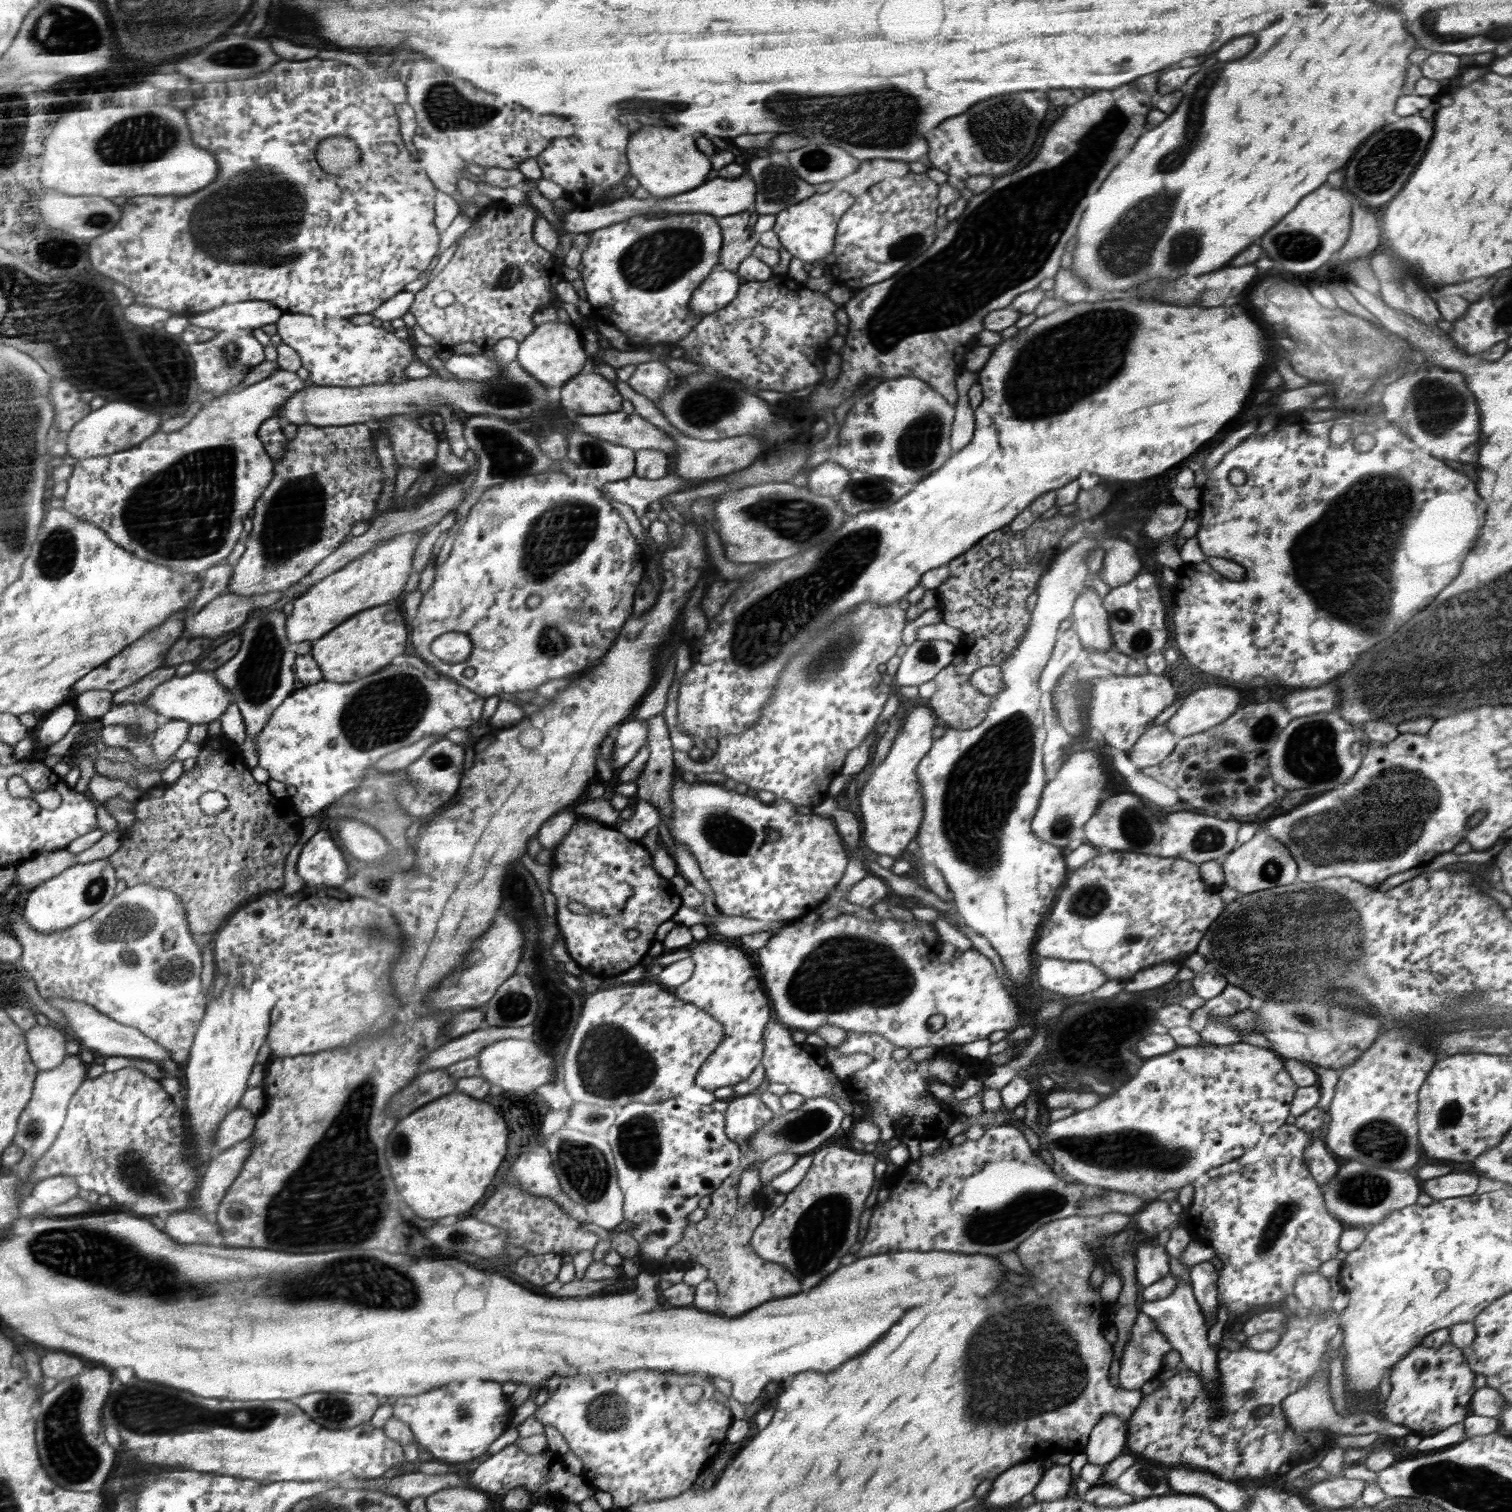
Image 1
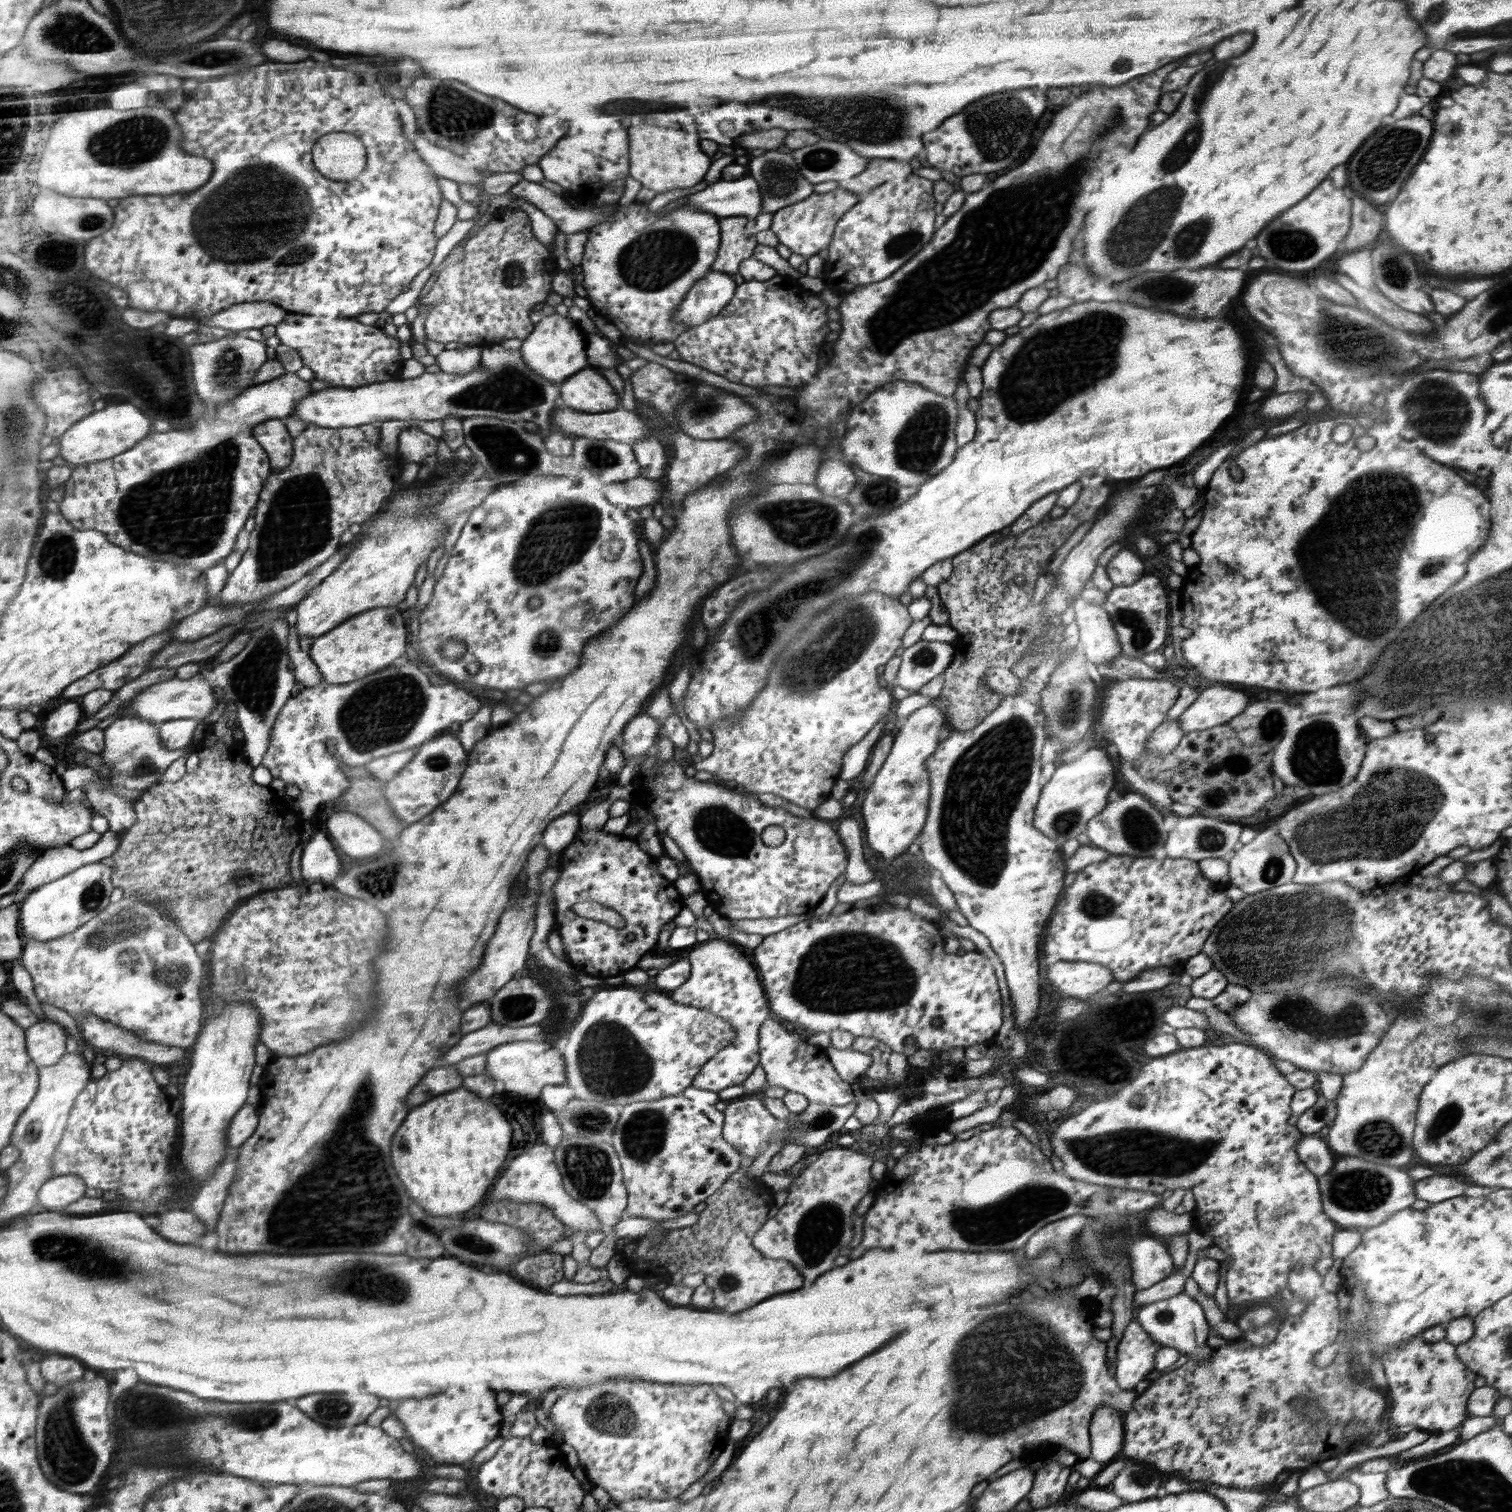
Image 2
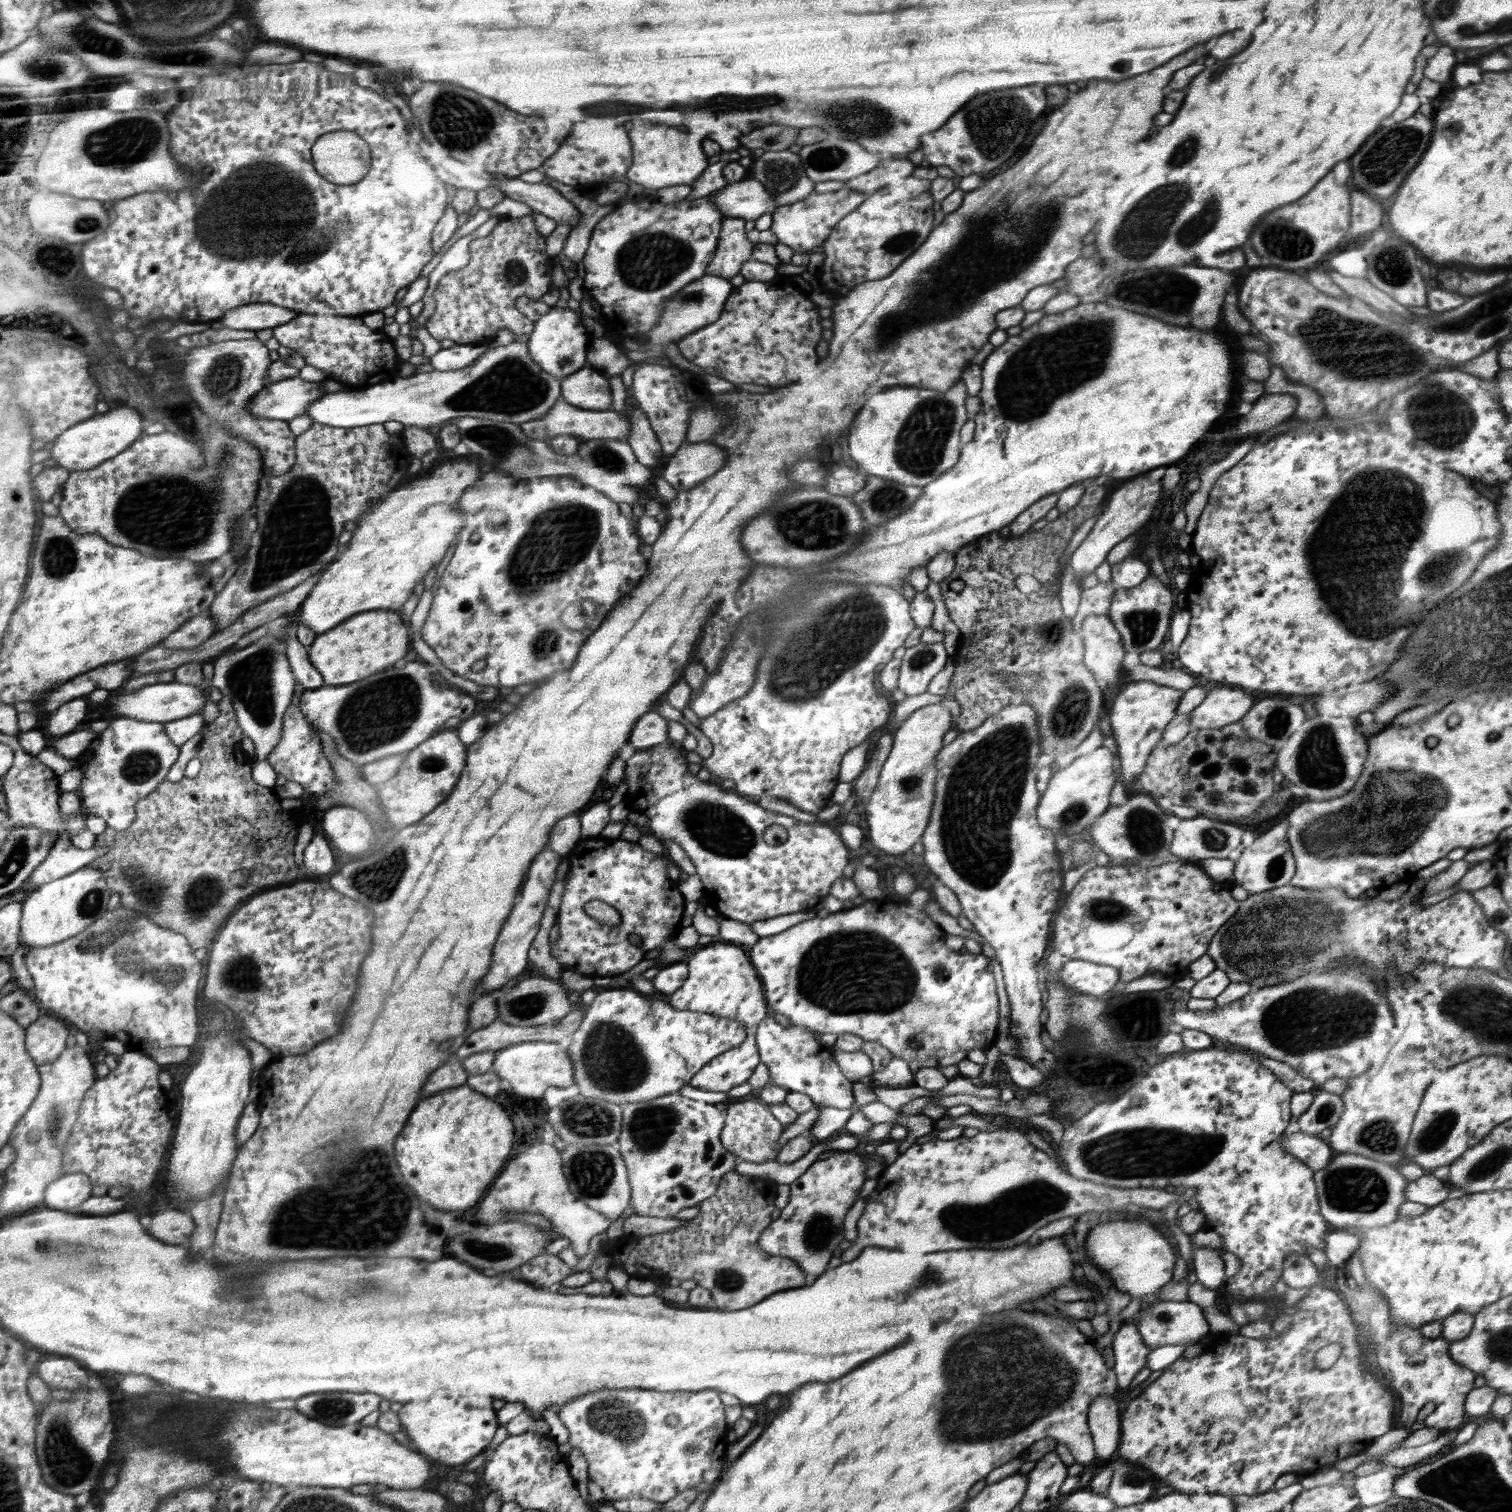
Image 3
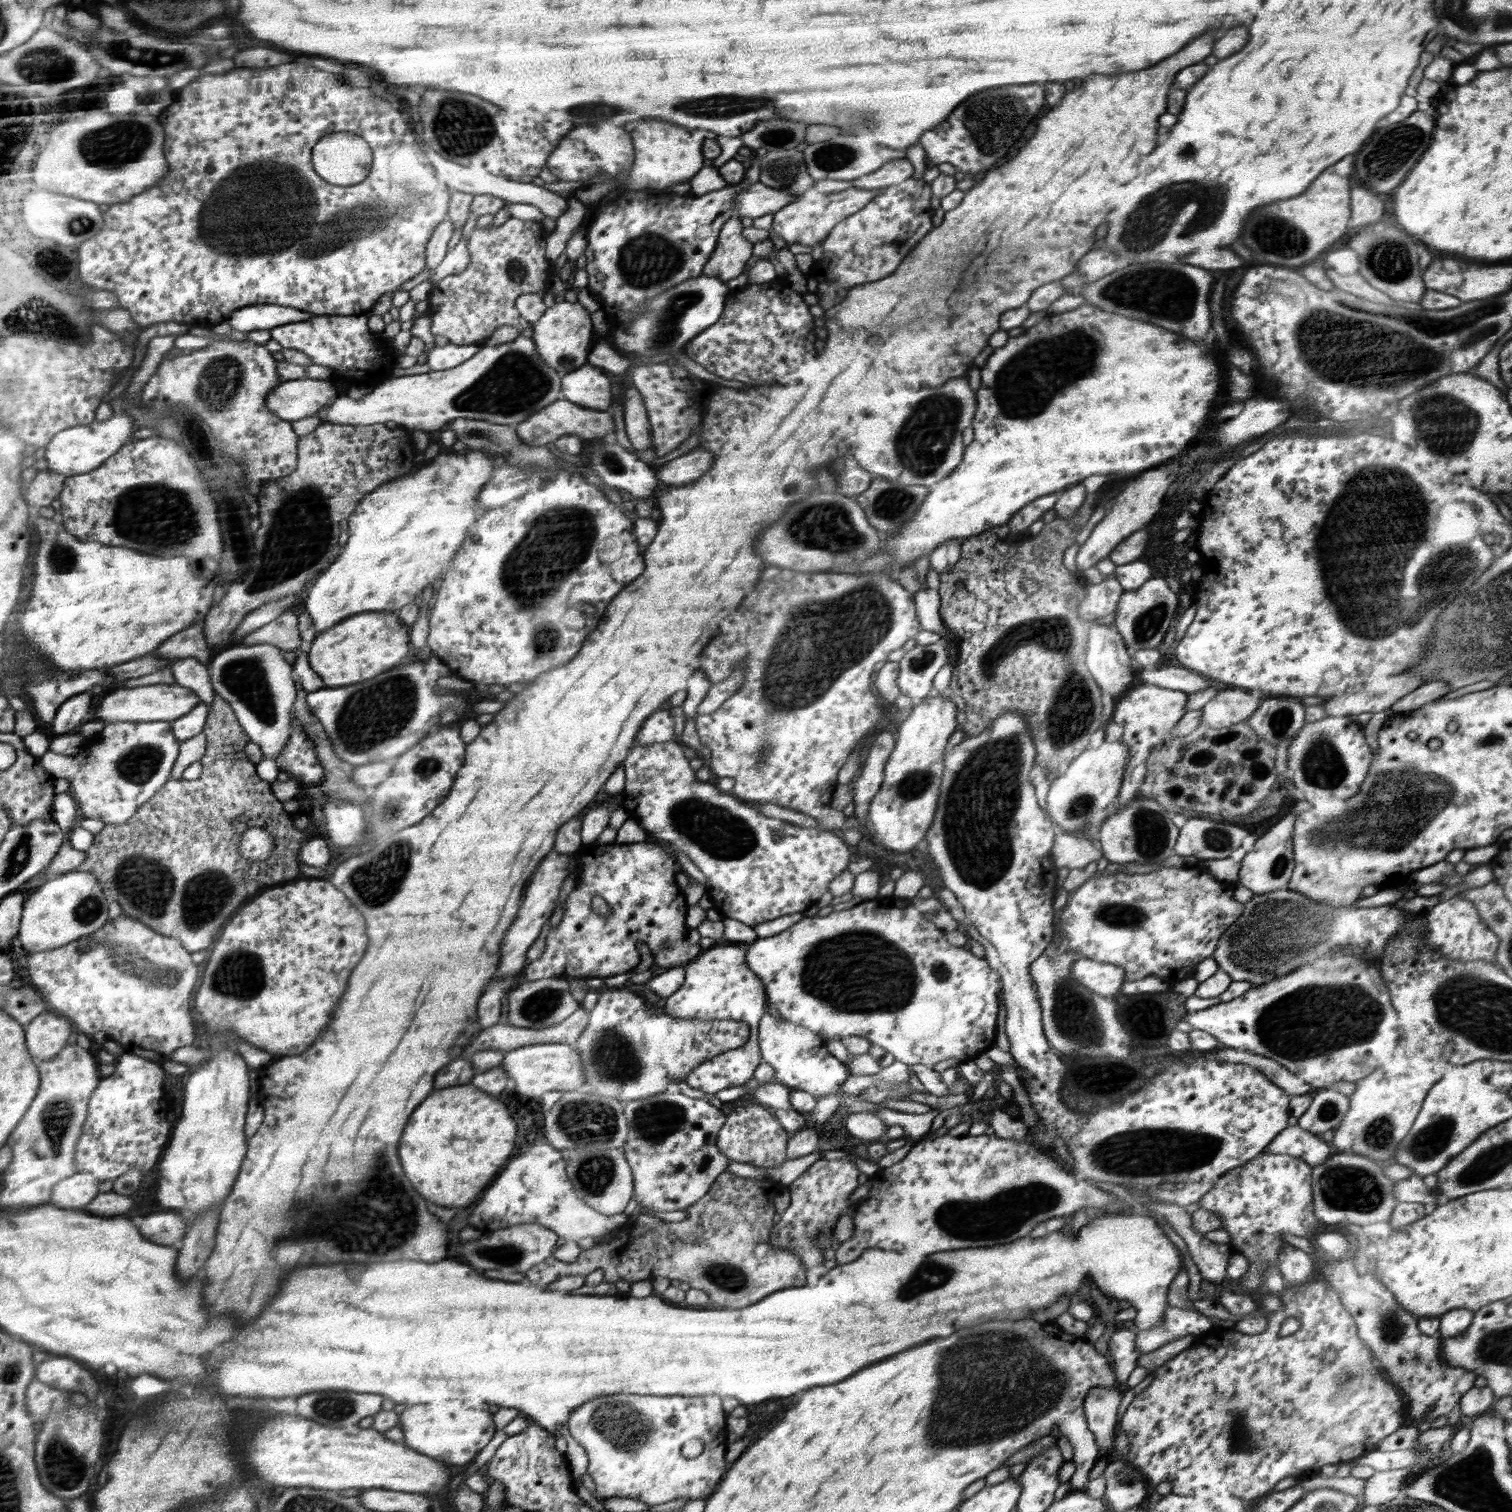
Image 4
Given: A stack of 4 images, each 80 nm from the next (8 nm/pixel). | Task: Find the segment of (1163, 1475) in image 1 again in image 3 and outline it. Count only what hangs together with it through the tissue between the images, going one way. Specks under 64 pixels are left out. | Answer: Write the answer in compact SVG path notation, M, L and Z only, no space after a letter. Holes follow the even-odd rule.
M1121 1460L1112 1463L1112 1467L1112 1478L1106 1494L1116 1507L1138 1504L1155 1497L1160 1483L1151 1470Z

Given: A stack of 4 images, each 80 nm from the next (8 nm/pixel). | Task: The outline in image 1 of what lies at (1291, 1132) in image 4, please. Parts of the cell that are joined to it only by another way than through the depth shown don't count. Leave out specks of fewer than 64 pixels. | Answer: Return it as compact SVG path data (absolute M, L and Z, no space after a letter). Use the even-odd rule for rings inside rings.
M1320 1135L1314 1138L1313 1143L1304 1151L1304 1162L1308 1165L1312 1178L1319 1184L1322 1192L1323 1186L1339 1171L1338 1162L1330 1153Z

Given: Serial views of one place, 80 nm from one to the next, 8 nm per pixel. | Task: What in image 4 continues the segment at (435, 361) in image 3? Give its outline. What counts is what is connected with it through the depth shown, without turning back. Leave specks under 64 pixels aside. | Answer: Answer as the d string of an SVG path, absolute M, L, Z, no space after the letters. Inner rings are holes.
M439 342L432 350L428 350L426 364L431 371L456 368L456 365L462 364L465 360L470 360L478 350L480 350L479 344L457 346L449 343L444 346Z

